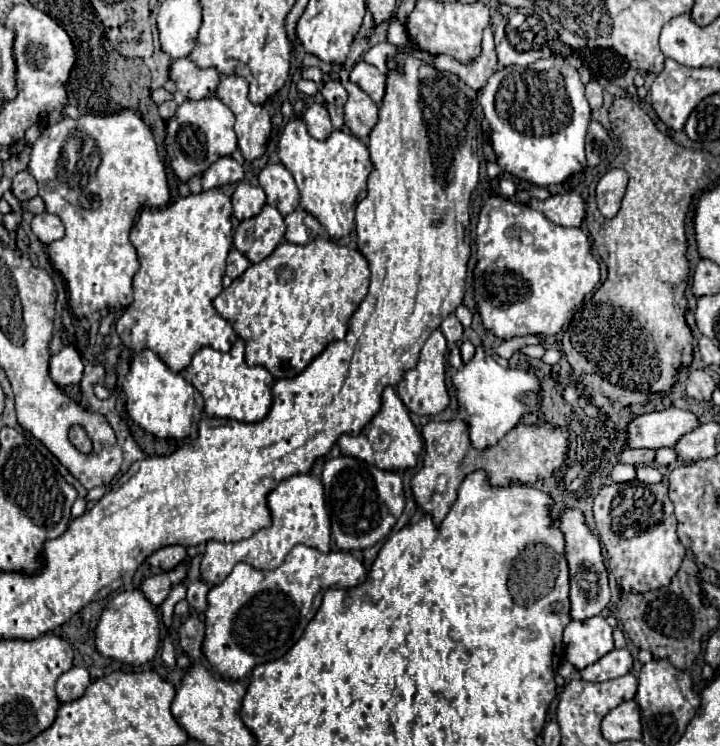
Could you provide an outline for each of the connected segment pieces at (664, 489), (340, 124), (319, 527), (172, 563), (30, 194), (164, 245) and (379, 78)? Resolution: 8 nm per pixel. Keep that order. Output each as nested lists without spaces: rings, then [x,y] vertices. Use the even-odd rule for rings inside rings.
[[[638,480],[604,486],[594,498],[594,522],[608,552],[608,568],[624,592],[644,594],[670,584],[682,564],[686,548],[676,536],[678,522],[674,504],[668,498],[668,486]]]
[[[326,104],[328,112],[330,112],[330,118],[332,118],[332,124],[334,128],[344,128],[344,114],[342,114],[342,106],[334,106],[334,104]]]
[[[312,474],[292,476],[272,490],[272,526],[254,532],[250,538],[240,542],[226,544],[210,540],[200,564],[202,580],[212,586],[220,584],[232,572],[236,562],[246,562],[256,570],[274,570],[284,562],[284,556],[296,544],[304,544],[320,552],[330,552],[330,516],[324,502],[324,488],[322,480]]]
[[[172,544],[172,546],[162,546],[156,552],[148,556],[148,564],[160,568],[160,570],[170,570],[176,568],[180,562],[186,560],[186,548]]]
[[[22,170],[22,172],[18,172],[14,176],[12,192],[20,202],[24,202],[24,200],[30,200],[30,198],[34,198],[38,194],[38,184],[36,184],[34,176],[30,176],[26,170]]]
[[[214,188],[214,190],[208,190],[208,192],[202,192],[202,194],[190,194],[186,198],[180,198],[176,200],[174,204],[166,206],[166,208],[160,208],[160,210],[142,210],[140,212],[140,218],[138,222],[132,226],[130,230],[130,242],[134,244],[136,252],[138,252],[138,260],[140,260],[140,268],[138,272],[134,274],[134,282],[132,282],[132,288],[134,288],[134,300],[132,304],[126,308],[126,312],[118,318],[116,322],[116,332],[118,336],[122,338],[122,344],[124,344],[124,350],[120,354],[120,360],[124,362],[130,362],[138,352],[142,350],[152,350],[154,354],[158,354],[158,358],[172,370],[172,372],[180,372],[184,368],[190,366],[192,362],[192,356],[204,348],[204,346],[210,346],[214,350],[220,350],[220,352],[228,352],[232,348],[232,344],[236,342],[236,332],[232,328],[232,324],[228,320],[224,320],[222,316],[218,316],[218,312],[214,310],[212,306],[212,300],[222,292],[222,276],[224,276],[224,268],[226,268],[226,256],[230,252],[230,244],[232,244],[232,224],[230,224],[230,216],[232,216],[232,204],[230,204],[230,198],[220,190],[220,188]]]
[[[362,60],[356,62],[350,72],[350,82],[356,82],[376,104],[382,102],[382,96],[386,90],[386,76],[378,68]]]

